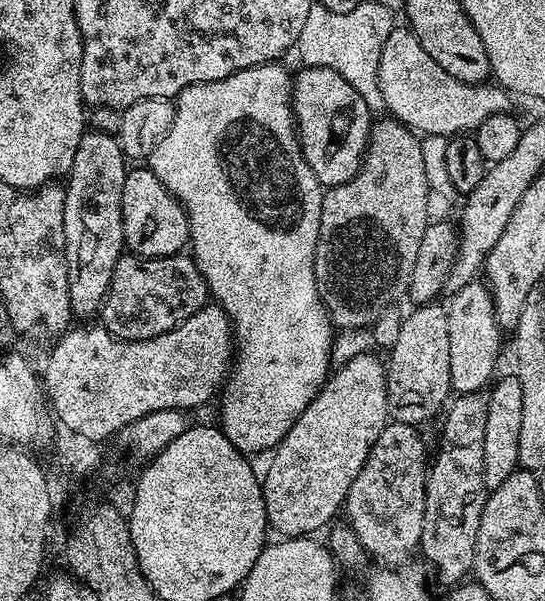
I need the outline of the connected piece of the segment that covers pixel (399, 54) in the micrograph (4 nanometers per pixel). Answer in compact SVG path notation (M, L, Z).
M402 25L395 26L384 43L380 53L378 84L386 102L385 110L405 127L423 136L454 137L459 133L470 133L488 121L488 117L505 115L511 110L512 95L505 87L490 87L489 82L472 84L456 81L456 77L444 73L444 69L440 69L440 65L424 53L424 45L420 45L414 34Z

